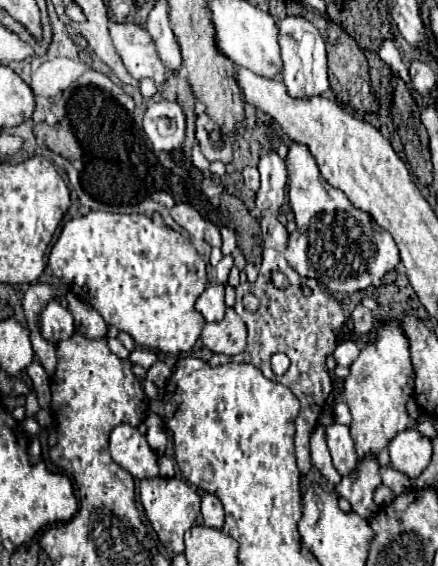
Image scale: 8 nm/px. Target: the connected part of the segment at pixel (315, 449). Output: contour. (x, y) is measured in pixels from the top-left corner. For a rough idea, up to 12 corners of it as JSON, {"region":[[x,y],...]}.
{"region":[[324,426],[314,428],[310,454],[314,466],[332,486],[342,476],[332,466]]}

